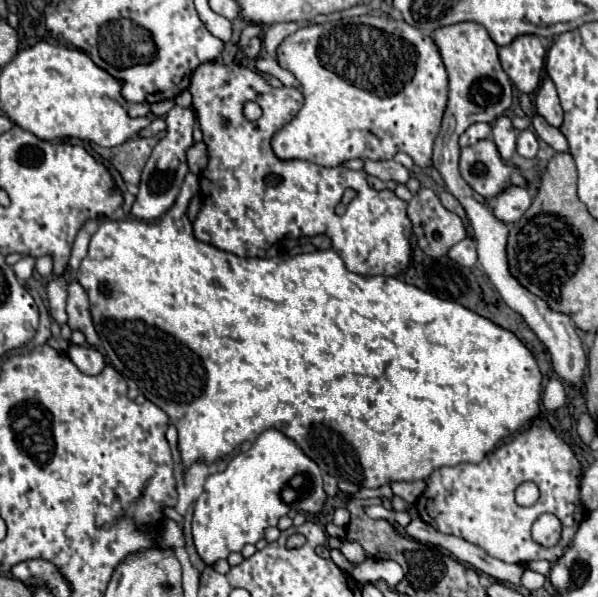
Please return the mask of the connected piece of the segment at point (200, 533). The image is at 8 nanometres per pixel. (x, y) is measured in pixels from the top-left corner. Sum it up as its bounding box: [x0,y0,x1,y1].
[192,429,326,567]

